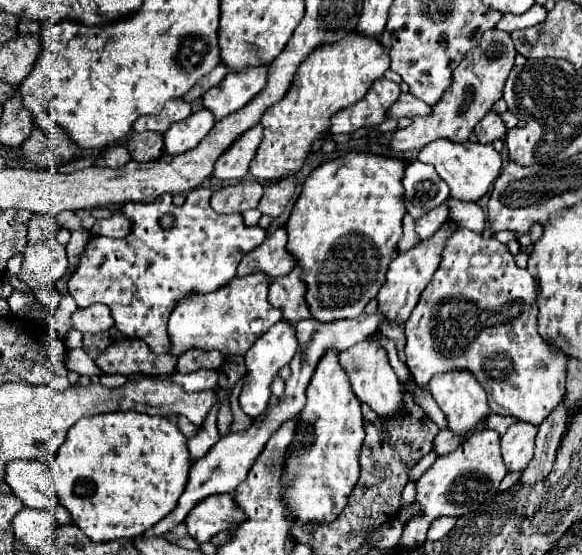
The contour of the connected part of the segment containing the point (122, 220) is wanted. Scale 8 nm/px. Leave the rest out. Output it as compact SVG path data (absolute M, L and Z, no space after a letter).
M114 211L108 219L98 219L96 225L92 227L92 235L106 235L106 237L126 237L132 229L130 219L122 211Z

